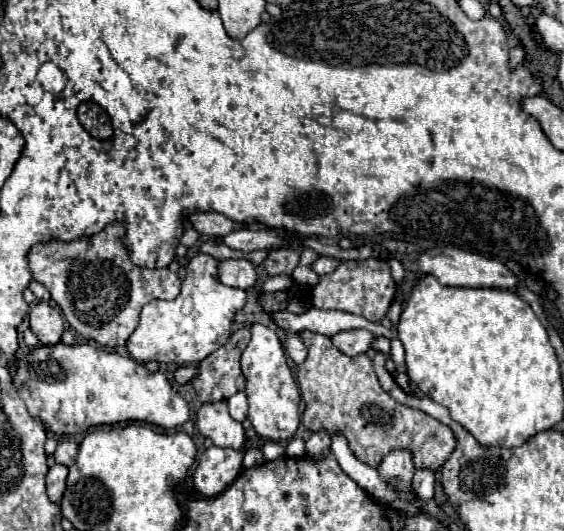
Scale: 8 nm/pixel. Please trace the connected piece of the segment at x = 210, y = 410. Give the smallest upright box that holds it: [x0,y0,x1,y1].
[196,401,244,449]

